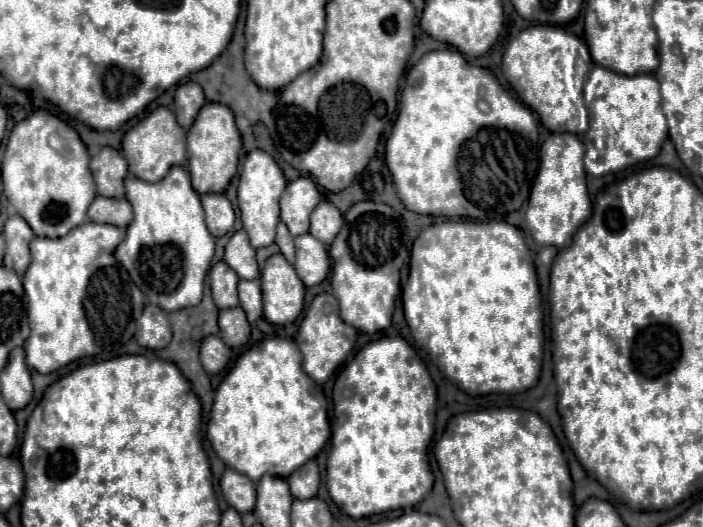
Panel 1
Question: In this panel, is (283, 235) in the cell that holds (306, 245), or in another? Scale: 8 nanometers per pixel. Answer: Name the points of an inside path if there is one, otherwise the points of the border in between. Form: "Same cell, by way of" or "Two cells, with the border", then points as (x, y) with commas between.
Two cells, with the border (294, 236), (294, 246), (296, 247), (296, 259), (294, 260), (294, 264)

